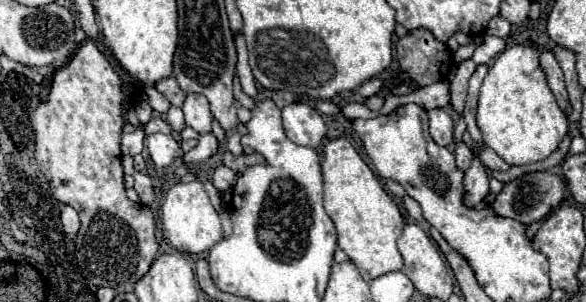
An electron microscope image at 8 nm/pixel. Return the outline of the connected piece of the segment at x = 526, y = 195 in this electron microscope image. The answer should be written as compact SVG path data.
M528 173L528 175L522 175L522 177L506 183L506 187L496 195L494 209L496 209L496 213L500 213L504 217L512 217L512 219L528 225L528 223L534 223L534 221L542 219L550 211L550 207L560 205L566 197L568 197L566 183L560 175L554 175L554 173Z

